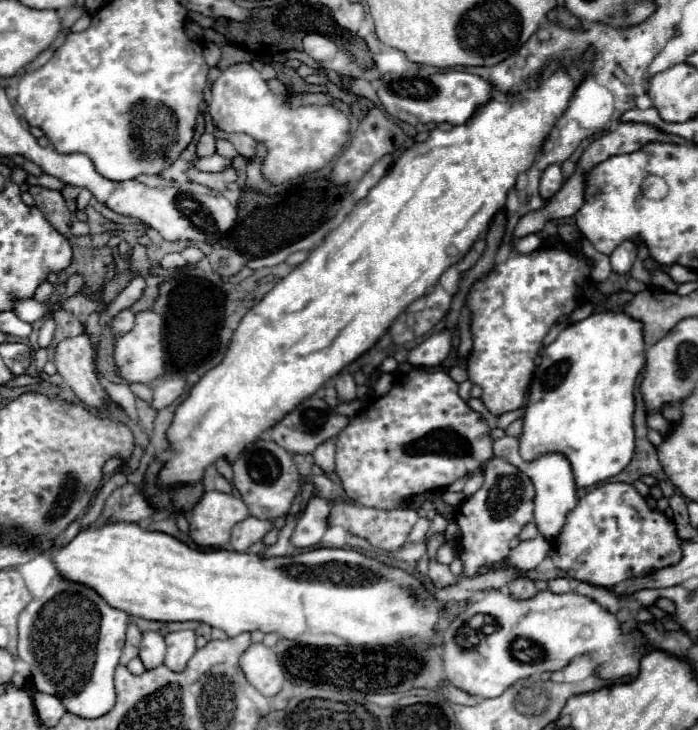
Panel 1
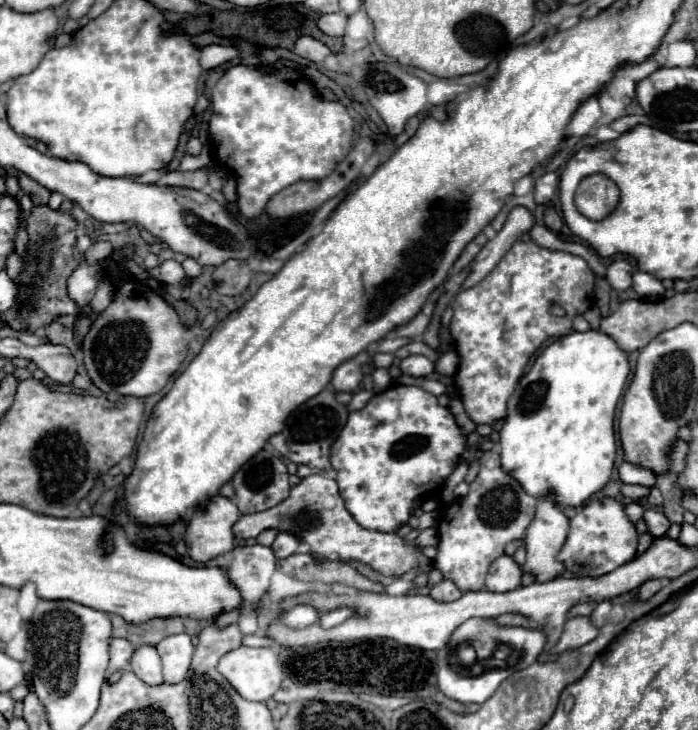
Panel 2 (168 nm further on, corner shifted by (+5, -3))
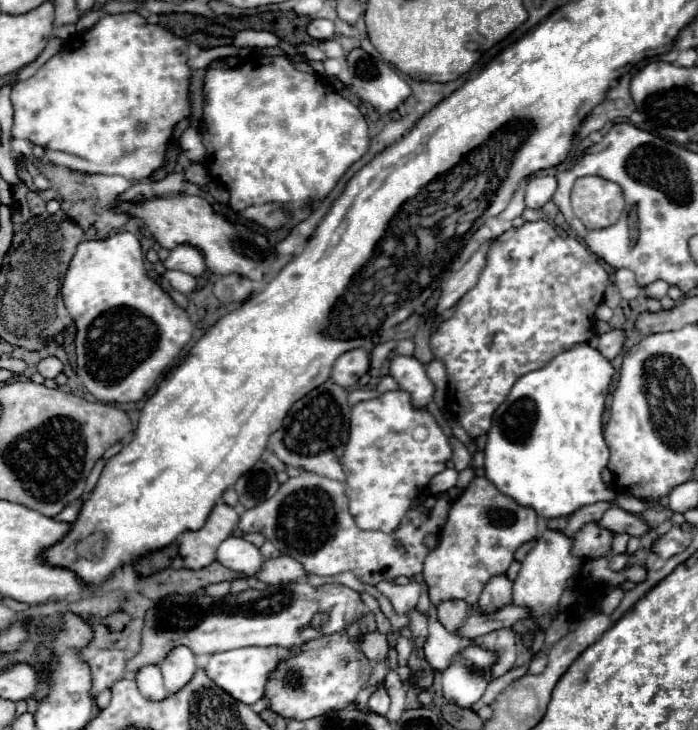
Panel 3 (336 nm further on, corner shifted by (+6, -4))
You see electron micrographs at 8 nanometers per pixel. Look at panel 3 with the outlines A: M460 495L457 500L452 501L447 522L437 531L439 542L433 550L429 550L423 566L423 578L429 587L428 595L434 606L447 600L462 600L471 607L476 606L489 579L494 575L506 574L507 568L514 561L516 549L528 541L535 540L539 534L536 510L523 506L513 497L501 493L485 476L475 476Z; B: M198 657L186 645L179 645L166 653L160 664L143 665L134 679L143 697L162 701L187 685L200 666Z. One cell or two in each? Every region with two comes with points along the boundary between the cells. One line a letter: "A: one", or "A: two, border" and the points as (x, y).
A: one
B: two, border (159, 664), (164, 689), (168, 693)

